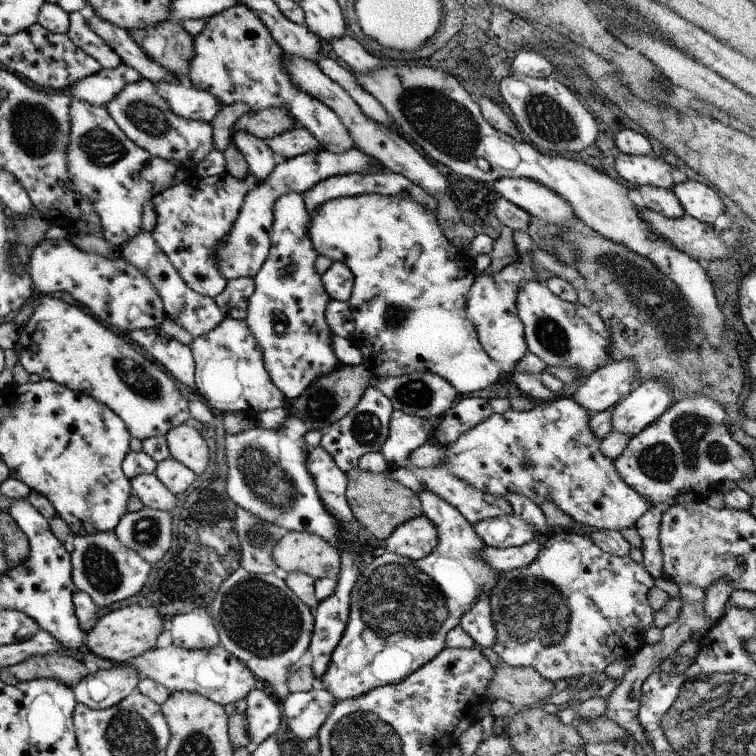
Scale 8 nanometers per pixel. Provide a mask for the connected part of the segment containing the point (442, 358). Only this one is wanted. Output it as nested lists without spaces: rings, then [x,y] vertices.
[[[362,194],[354,197],[343,197],[326,202],[321,207],[321,210],[318,210],[314,214],[310,228],[310,238],[312,247],[317,252],[317,255],[324,256],[333,263],[343,263],[354,276],[352,295],[347,301],[355,325],[352,341],[355,346],[358,346],[363,359],[362,364],[367,368],[373,379],[378,377],[389,378],[410,375],[415,371],[422,373],[430,372],[435,373],[444,381],[447,381],[457,391],[459,396],[462,394],[472,394],[472,392],[478,392],[485,388],[488,389],[488,386],[490,387],[491,384],[494,384],[498,380],[502,371],[480,345],[476,328],[467,316],[469,293],[477,276],[474,270],[474,260],[468,256],[468,253],[464,249],[456,248],[445,238],[441,230],[441,224],[438,223],[437,214],[434,211],[429,210],[425,205],[418,203],[416,200],[403,196]]]

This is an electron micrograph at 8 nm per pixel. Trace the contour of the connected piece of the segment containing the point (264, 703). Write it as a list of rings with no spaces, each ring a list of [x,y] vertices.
[[[265,687],[253,689],[246,698],[248,709],[244,713],[248,720],[248,735],[254,748],[271,738],[280,729],[283,717],[281,704]]]

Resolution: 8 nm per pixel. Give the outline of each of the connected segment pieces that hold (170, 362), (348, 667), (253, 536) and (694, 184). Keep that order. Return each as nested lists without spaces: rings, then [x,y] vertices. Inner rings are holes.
[[[159,327],[134,330],[128,337],[142,346],[154,361],[160,362],[184,389],[195,394],[195,361],[188,345],[169,338]]]
[[[424,489],[416,494],[423,514],[436,528],[439,539],[437,546],[429,556],[418,560],[387,550],[376,552],[370,564],[361,566],[351,591],[350,615],[344,635],[334,648],[329,669],[318,680],[319,687],[325,689],[335,703],[360,697],[377,687],[400,683],[433,660],[440,652],[443,638],[460,625],[461,617],[473,608],[480,594],[489,594],[496,585],[500,572],[490,569],[481,560],[481,549],[486,545],[466,518],[433,491]]]
[[[235,507],[236,530],[241,545],[241,567],[253,574],[269,574],[276,570],[273,550],[288,533],[276,523],[268,523],[249,511]]]
[[[688,179],[686,182],[674,184],[674,188],[671,189],[685,214],[700,222],[714,225],[716,218],[725,210],[722,198],[706,184]]]

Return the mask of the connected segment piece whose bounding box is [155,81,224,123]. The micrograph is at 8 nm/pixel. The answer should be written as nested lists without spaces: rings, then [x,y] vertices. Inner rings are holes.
[[[185,81],[178,84],[157,82],[155,86],[168,100],[174,114],[181,115],[182,118],[213,123],[216,114],[224,106],[214,94],[197,89]]]

